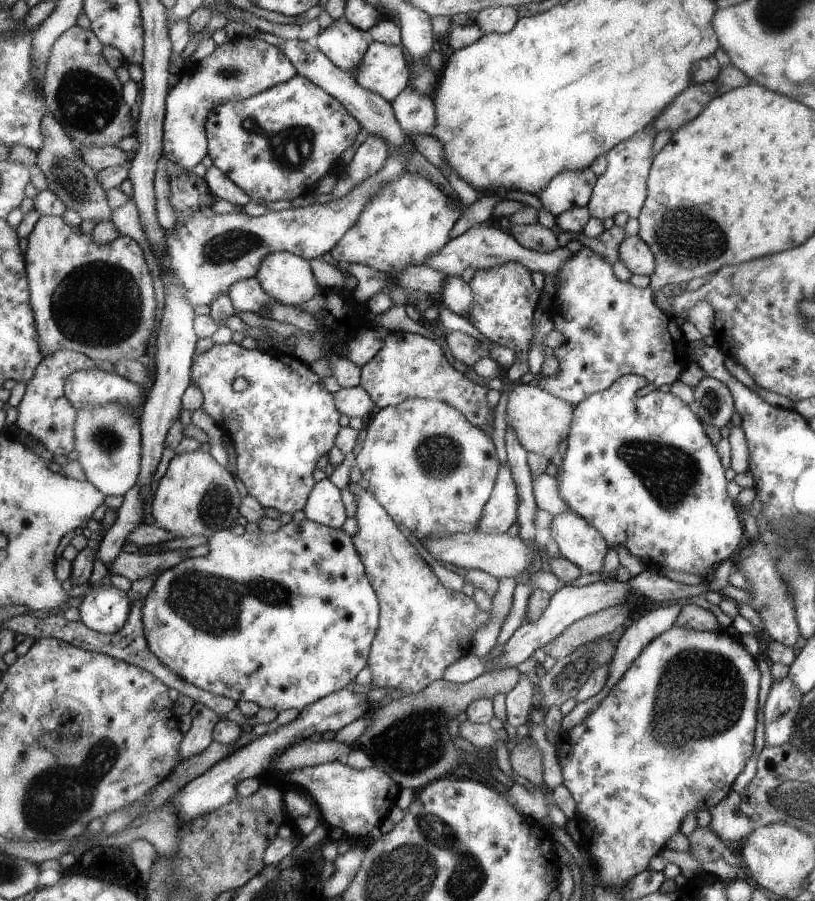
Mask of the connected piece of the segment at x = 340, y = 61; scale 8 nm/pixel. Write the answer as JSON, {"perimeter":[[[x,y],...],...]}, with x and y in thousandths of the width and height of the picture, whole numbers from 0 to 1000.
{"perimeter":[[[425,21],[411,22],[385,42],[385,50],[427,82],[436,84],[443,67],[454,49],[443,31],[437,31]]]}

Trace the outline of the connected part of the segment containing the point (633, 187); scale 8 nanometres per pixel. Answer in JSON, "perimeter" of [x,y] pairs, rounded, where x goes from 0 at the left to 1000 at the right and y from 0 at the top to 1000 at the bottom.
{"perimeter":[[[801,143],[790,147],[783,145],[780,150],[757,160],[742,172],[746,176],[744,191],[733,196],[728,218],[720,226],[726,241],[744,244],[744,242],[766,236],[773,242],[783,242],[794,219],[794,200],[801,178],[798,175],[804,149]]]}

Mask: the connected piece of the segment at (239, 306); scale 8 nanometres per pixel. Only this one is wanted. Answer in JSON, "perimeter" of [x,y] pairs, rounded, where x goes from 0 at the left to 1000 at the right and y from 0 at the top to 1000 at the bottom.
{"perimeter":[[[313,306],[291,311],[282,317],[279,325],[290,344],[313,346],[318,351],[330,339],[330,335],[336,334],[320,319],[320,312]]]}

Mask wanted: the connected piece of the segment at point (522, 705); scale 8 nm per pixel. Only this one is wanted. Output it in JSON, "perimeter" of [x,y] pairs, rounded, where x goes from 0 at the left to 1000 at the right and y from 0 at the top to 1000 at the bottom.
{"perimeter":[[[639,748],[636,759],[621,771],[622,801],[636,808],[648,802],[648,790],[654,784],[656,759],[650,755],[650,748]]]}

